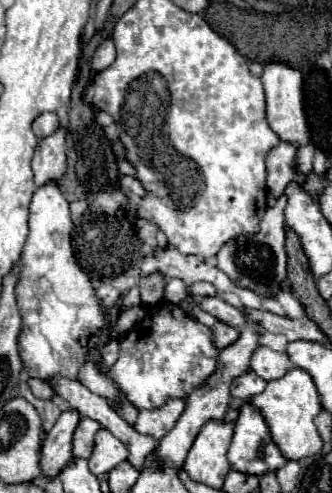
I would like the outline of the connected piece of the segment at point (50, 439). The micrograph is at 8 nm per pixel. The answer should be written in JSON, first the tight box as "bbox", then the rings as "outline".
{"bbox":[40,410,82,476],"outline":[[[64,410],[54,428],[46,434],[40,460],[40,468],[46,476],[58,476],[58,472],[72,458],[72,434],[80,420],[82,414],[78,410]]]}

